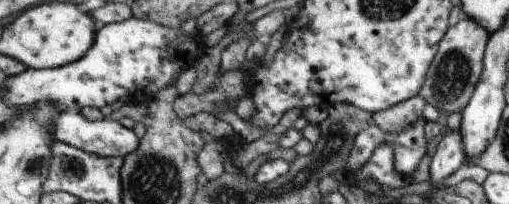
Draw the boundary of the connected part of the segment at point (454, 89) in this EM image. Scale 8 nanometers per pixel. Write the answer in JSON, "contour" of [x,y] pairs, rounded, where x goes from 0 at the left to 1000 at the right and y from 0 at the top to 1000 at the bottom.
{"contour":[[[906,88],[892,127],[882,127],[872,186],[864,196],[864,235],[855,265],[855,299],[847,309],[833,412],[821,456],[835,500],[870,559],[876,588],[886,559],[906,549],[921,490],[927,485],[929,431],[945,382],[945,299],[959,191],[957,147],[945,137],[933,98]]]}

